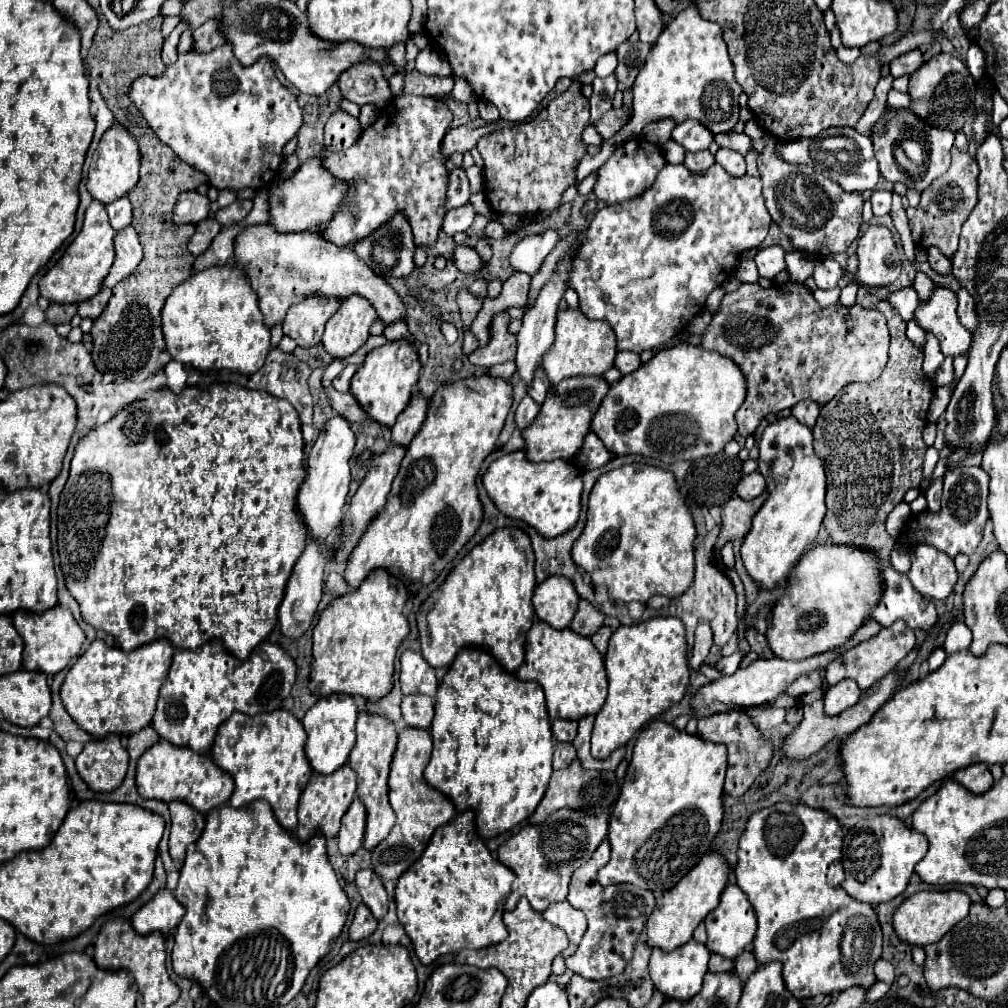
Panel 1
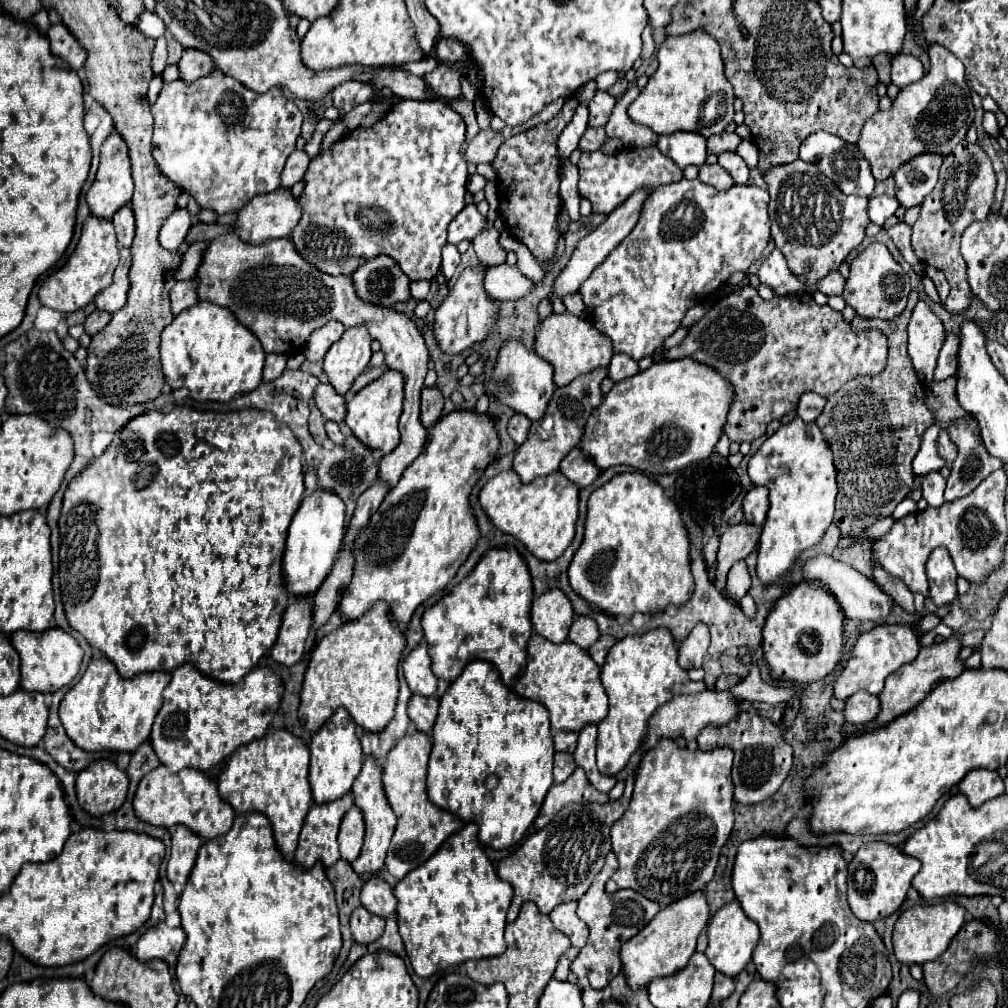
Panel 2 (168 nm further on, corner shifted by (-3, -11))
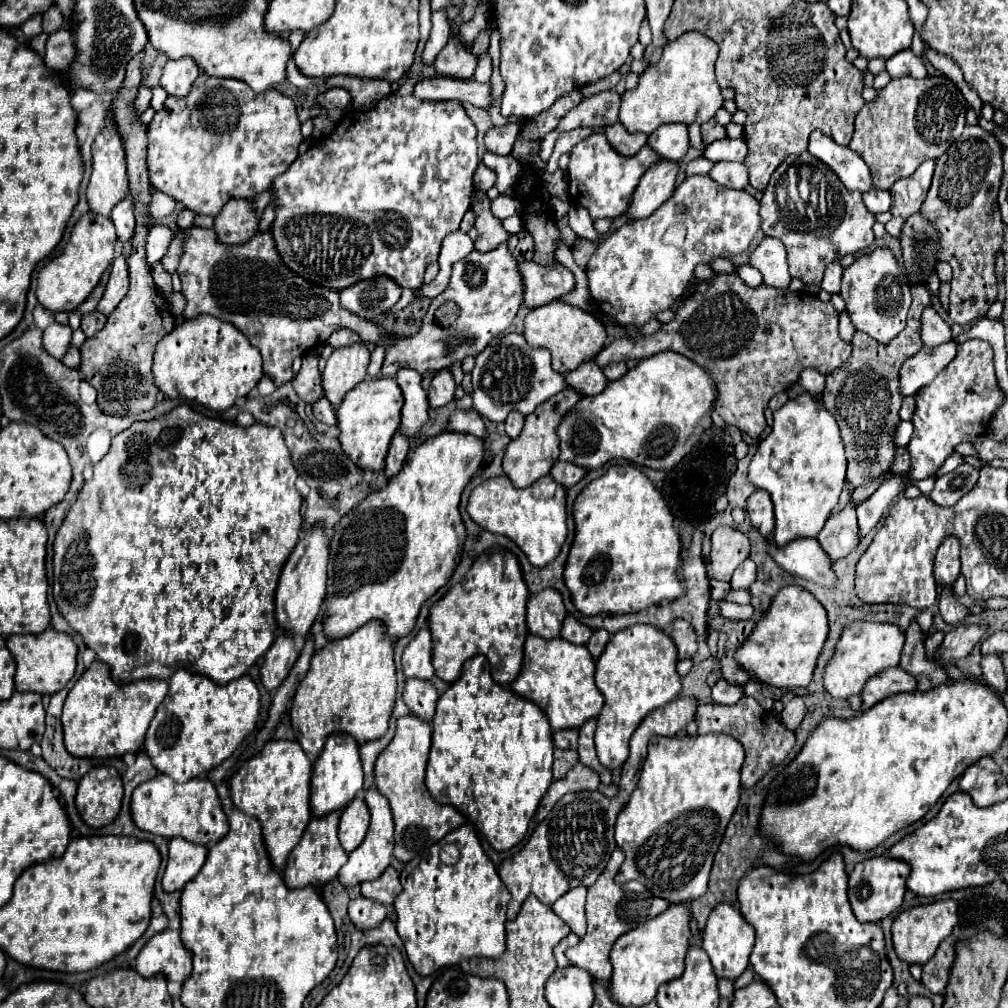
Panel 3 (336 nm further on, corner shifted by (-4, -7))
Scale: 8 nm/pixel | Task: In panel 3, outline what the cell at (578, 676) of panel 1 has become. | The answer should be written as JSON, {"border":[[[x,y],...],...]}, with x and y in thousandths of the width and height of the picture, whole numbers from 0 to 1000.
{"border":[[[524,630],[518,666],[508,678],[508,686],[532,697],[544,709],[548,725],[573,723],[583,713],[593,711],[599,699],[599,691],[589,678],[589,662],[591,658],[579,640],[569,640],[556,632],[538,634],[534,630]]]}

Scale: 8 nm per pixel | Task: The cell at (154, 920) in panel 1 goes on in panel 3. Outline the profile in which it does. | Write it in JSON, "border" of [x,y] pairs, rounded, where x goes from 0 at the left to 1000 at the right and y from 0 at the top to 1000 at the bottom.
{"border":[[[165,922],[143,938],[135,949],[133,961],[139,965],[139,969],[149,971],[153,967],[163,967],[167,973],[181,977],[187,965],[190,965],[190,947],[181,938],[179,926]]]}

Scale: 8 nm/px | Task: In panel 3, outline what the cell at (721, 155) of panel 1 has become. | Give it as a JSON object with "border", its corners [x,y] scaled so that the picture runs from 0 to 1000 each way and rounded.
{"border":[[[714,138],[710,142],[700,144],[698,148],[698,156],[712,162],[712,160],[738,160],[740,156],[740,140],[738,138]]]}

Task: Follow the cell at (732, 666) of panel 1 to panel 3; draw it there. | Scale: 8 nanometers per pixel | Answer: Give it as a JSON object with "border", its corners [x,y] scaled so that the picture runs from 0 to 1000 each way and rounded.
{"border":[[[627,620],[605,632],[603,642],[591,656],[591,672],[589,672],[591,682],[599,689],[599,701],[593,709],[593,723],[591,723],[591,731],[589,731],[593,753],[599,761],[603,761],[603,763],[615,761],[623,751],[623,735],[625,735],[627,727],[631,725],[631,721],[635,719],[635,715],[643,707],[651,705],[653,701],[659,701],[663,695],[673,691],[677,680],[675,680],[675,672],[671,668],[671,656],[673,656],[671,640],[667,638],[665,630],[647,620]]]}

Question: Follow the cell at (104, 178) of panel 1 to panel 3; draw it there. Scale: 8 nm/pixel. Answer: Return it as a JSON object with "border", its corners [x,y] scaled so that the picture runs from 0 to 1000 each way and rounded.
{"border":[[[103,126],[91,142],[91,174],[89,174],[89,182],[85,188],[87,203],[97,213],[109,213],[111,205],[115,201],[119,201],[127,193],[127,189],[129,188],[127,188],[125,154],[123,154],[121,136],[117,134],[117,130],[113,126]]]}

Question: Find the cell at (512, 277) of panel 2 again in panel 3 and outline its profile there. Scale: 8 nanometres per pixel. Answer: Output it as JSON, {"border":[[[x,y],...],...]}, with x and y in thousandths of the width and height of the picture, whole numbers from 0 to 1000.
{"border":[[[530,259],[518,261],[516,271],[520,275],[520,303],[524,307],[536,305],[569,287],[569,273],[556,259],[534,263]]]}

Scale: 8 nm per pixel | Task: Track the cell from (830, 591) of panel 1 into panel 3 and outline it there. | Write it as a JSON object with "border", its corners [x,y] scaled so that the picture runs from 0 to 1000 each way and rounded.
{"border":[[[790,580],[778,582],[772,586],[764,604],[756,610],[740,636],[730,642],[730,658],[754,678],[774,684],[800,682],[806,676],[806,666],[819,630],[821,610],[810,592]]]}

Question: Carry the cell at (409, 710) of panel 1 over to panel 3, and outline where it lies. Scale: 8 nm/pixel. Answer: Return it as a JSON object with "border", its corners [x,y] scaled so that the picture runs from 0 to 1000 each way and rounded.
{"border":[[[403,674],[403,682],[401,682],[401,697],[405,699],[405,703],[421,713],[421,715],[429,715],[431,711],[431,703],[433,703],[433,695],[435,695],[435,686],[427,676],[421,674]]]}

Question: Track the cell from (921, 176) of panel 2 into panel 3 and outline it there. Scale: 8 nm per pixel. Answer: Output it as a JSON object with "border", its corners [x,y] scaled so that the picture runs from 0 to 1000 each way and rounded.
{"border":[[[917,160],[905,176],[893,178],[885,184],[883,191],[885,191],[887,201],[885,201],[883,211],[887,215],[899,217],[913,209],[913,205],[921,193],[921,188],[923,188],[925,172],[927,172],[927,160]]]}

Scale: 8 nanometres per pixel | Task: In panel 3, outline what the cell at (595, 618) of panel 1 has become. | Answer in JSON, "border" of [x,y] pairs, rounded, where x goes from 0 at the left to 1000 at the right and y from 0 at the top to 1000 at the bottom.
{"border":[[[563,610],[560,614],[558,626],[556,626],[558,634],[562,634],[565,638],[571,638],[571,640],[579,640],[579,638],[583,638],[585,630],[587,630],[587,626],[581,620],[577,620],[573,614],[569,614],[567,610]]]}

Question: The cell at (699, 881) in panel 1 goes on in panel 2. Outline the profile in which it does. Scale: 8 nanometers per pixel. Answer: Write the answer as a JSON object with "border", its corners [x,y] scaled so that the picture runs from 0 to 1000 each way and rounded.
{"border":[[[699,884],[693,888],[684,888],[682,892],[674,892],[674,896],[666,896],[666,900],[656,902],[648,914],[636,922],[628,932],[624,932],[616,939],[618,965],[628,981],[636,977],[644,977],[650,969],[660,969],[682,957],[686,947],[689,945],[689,936],[693,926],[703,918],[703,896]]]}

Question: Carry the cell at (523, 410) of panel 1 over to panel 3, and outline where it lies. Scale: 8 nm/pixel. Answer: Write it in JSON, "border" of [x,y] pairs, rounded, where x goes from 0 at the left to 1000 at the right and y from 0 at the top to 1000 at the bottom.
{"border":[[[508,408],[508,410],[504,412],[504,416],[500,418],[500,422],[502,422],[502,432],[504,432],[506,436],[512,436],[512,434],[516,432],[516,428],[518,428],[520,412],[516,412],[514,408]]]}

